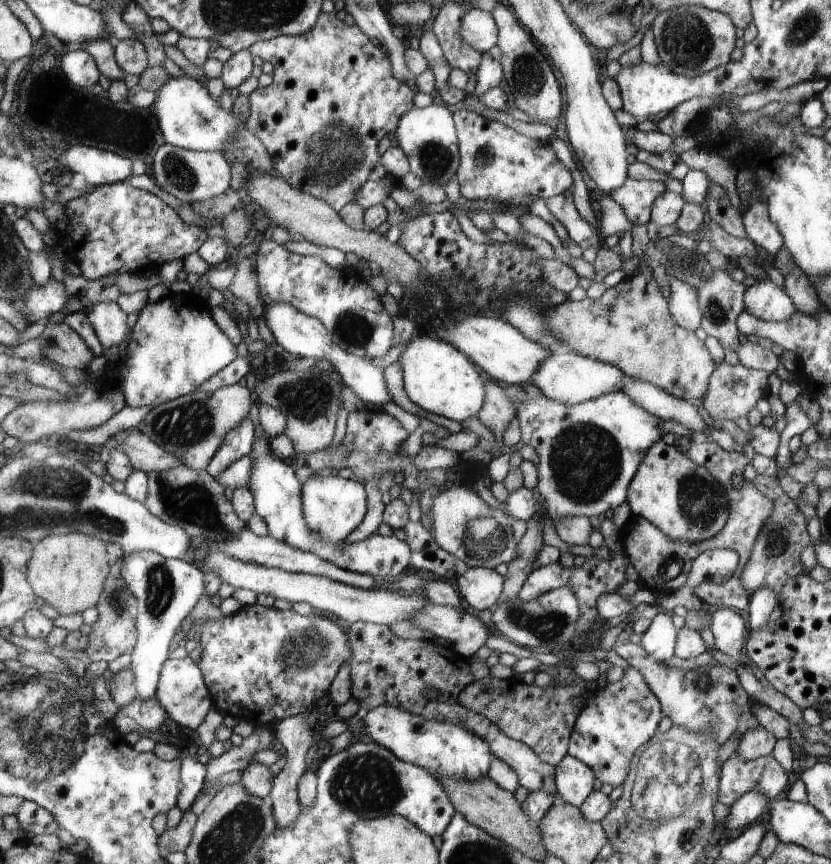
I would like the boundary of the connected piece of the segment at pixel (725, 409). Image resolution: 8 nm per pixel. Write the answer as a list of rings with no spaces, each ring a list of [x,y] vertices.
[[[720,362],[709,378],[709,390],[703,396],[703,408],[713,419],[727,418],[734,420],[746,416],[760,399],[768,396],[768,374],[762,369],[751,369],[742,363],[728,364]]]

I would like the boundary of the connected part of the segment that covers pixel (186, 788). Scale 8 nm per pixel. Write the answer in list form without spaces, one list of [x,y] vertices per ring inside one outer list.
[[[190,756],[180,760],[180,781],[182,788],[176,797],[176,806],[186,812],[202,790],[207,773],[205,763]]]

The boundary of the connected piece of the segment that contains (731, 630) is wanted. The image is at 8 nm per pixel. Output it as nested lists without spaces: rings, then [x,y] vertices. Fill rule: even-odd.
[[[717,608],[710,616],[709,627],[715,648],[732,660],[739,661],[750,628],[746,628],[746,622],[734,609]]]

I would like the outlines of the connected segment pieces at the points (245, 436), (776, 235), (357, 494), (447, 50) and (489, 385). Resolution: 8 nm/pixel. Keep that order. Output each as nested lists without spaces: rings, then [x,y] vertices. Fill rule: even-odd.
[[[246,417],[241,425],[230,429],[217,450],[217,454],[210,459],[209,466],[205,468],[207,473],[216,476],[223,471],[232,461],[249,454],[254,442],[254,424]]]
[[[764,201],[755,202],[744,211],[742,222],[746,238],[756,247],[764,248],[769,256],[776,256],[784,246],[780,229],[770,220],[768,205]]]
[[[312,474],[301,483],[301,501],[309,529],[327,543],[344,541],[357,530],[368,514],[368,492],[365,485],[356,479],[343,479],[338,475],[321,477]]]
[[[460,3],[445,5],[438,11],[431,31],[439,40],[451,68],[460,68],[469,75],[478,68],[482,53],[466,44],[461,37],[461,18],[468,10],[468,5]]]
[[[486,378],[485,403],[477,412],[478,420],[494,433],[495,440],[502,438],[508,423],[517,415],[516,405],[506,396],[505,387]]]

